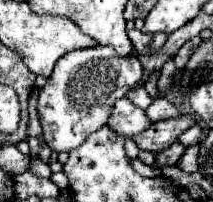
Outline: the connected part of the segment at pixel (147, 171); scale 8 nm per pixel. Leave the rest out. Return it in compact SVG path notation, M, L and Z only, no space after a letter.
M130 159L133 169L142 176L145 177L157 177L161 176L161 170L159 168L154 168L153 166L146 165L140 159Z

